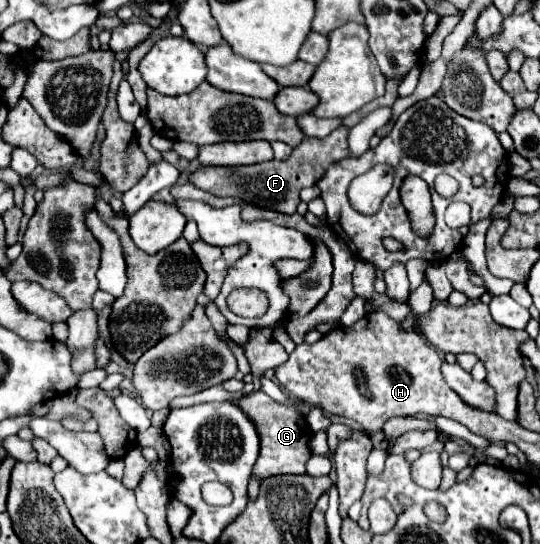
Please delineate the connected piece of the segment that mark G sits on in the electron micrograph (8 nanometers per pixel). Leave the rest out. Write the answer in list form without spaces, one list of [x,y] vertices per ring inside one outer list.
[[[253,392],[241,400],[235,400],[237,406],[241,406],[241,410],[257,424],[257,432],[261,436],[261,452],[259,458],[255,462],[255,472],[259,478],[269,478],[269,476],[277,476],[277,474],[305,474],[305,462],[309,458],[309,438],[311,438],[311,430],[307,426],[307,422],[293,412],[291,408],[285,408],[281,404],[277,404],[275,400],[271,400],[265,392]]]

